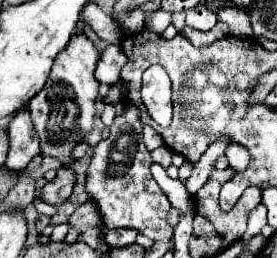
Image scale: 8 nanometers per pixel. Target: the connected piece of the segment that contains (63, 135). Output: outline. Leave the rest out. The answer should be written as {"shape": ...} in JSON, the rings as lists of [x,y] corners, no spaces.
{"shape":[[[75,33],[71,37],[69,45],[63,49],[61,57],[57,57],[57,61],[53,63],[45,89],[41,89],[41,93],[37,93],[37,97],[33,97],[33,101],[29,101],[31,119],[33,119],[33,125],[41,139],[41,151],[55,157],[57,161],[61,161],[63,167],[69,167],[75,163],[69,157],[71,149],[93,127],[95,97],[97,97],[97,89],[99,89],[99,83],[93,77],[97,57],[99,57],[99,51],[93,45],[93,41],[87,39],[83,33]]]}

